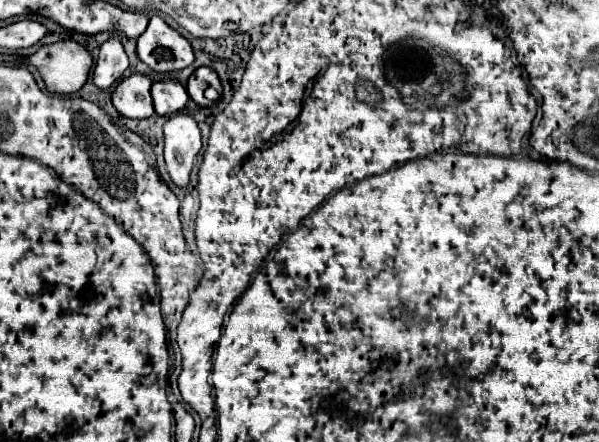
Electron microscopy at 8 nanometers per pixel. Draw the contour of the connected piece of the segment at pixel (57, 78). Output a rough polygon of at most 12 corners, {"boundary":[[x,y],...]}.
{"boundary":[[76,41],[40,47],[30,57],[50,93],[72,95],[92,69]]}

